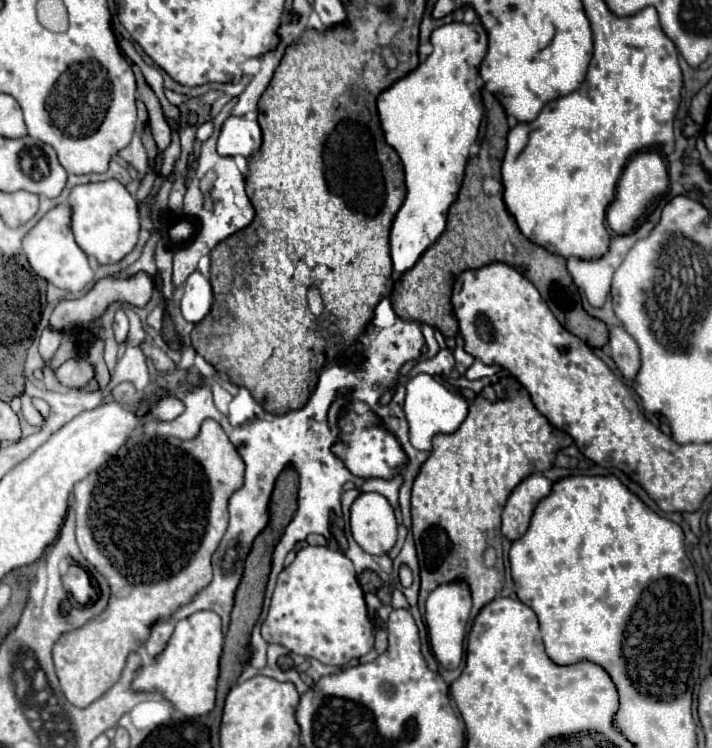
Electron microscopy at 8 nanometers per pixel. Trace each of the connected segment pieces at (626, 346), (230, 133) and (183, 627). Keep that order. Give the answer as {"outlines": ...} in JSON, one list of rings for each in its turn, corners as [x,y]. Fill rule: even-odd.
{"outlines":[[[[612,327],[610,331],[610,349],[612,359],[626,381],[632,381],[640,369],[640,349],[636,341],[626,333],[624,327]]],[[[232,115],[222,125],[218,137],[218,153],[224,157],[242,155],[248,159],[254,151],[260,149],[260,143],[262,143],[262,131],[258,121]]],[[[198,611],[176,623],[176,629],[166,643],[166,649],[154,657],[150,665],[142,665],[132,681],[136,693],[160,693],[186,717],[200,717],[214,709],[218,661],[222,653],[220,617],[214,611]]]]}

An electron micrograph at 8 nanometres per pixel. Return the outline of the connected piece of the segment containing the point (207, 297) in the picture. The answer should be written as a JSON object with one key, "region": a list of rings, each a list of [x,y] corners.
{"region":[[[194,271],[184,283],[184,295],[180,301],[180,309],[186,321],[190,323],[200,323],[210,307],[212,307],[212,287],[210,281],[202,277],[202,273]]]}

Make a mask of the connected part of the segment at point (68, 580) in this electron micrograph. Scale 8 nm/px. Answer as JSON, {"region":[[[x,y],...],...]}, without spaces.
{"region":[[[70,565],[68,571],[64,573],[62,581],[64,581],[64,589],[66,589],[68,593],[72,593],[74,601],[76,601],[78,605],[88,605],[90,601],[96,599],[96,587],[92,585],[90,575],[88,575],[82,567]]]}

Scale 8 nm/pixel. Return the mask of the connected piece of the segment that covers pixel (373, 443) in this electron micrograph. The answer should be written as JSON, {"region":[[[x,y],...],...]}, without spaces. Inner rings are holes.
{"region":[[[346,401],[344,413],[338,419],[338,441],[332,445],[332,453],[344,461],[352,475],[362,479],[392,479],[402,471],[402,467],[406,467],[408,461],[400,441],[388,431],[382,419],[372,411],[358,415],[352,409],[352,401]]]}

